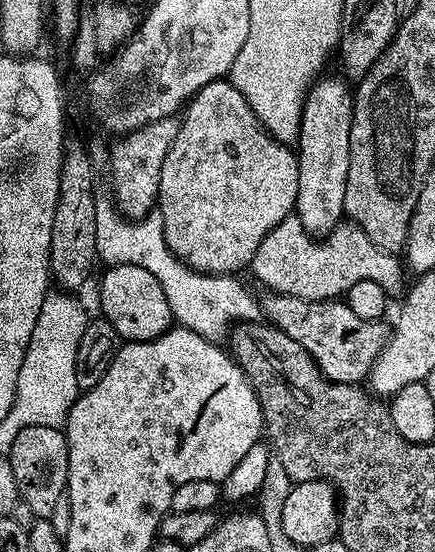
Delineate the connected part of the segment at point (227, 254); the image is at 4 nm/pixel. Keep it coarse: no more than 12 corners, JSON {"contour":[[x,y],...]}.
{"contour":[[227,79],[162,162],[166,246],[239,273],[293,215],[297,153]]}

